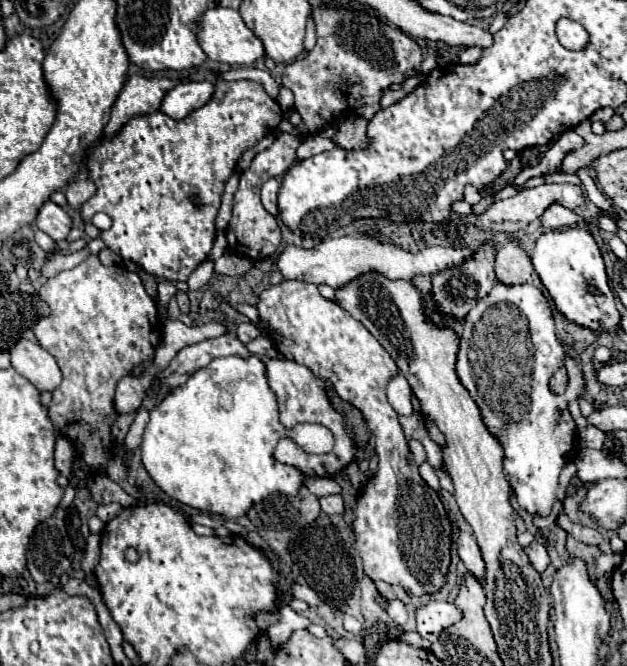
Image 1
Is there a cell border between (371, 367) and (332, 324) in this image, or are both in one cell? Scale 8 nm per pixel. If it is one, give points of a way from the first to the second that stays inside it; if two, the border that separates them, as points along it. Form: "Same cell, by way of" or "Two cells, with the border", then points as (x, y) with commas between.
Same cell, by way of (342, 344)

